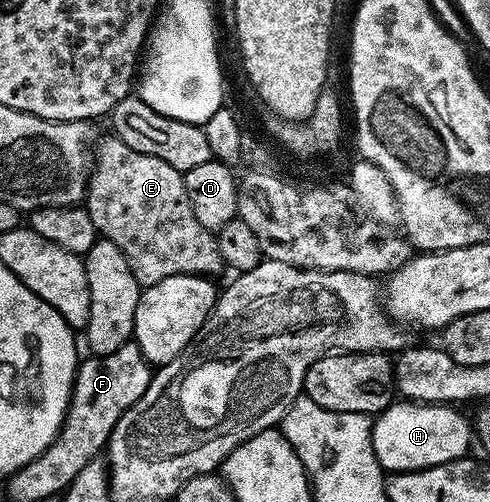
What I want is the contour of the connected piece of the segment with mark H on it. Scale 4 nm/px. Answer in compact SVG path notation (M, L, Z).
M393 402L375 417L372 425L372 445L380 467L385 473L413 472L430 466L445 464L451 460L462 460L469 455L468 447L474 444L474 428L455 407L447 404L423 402Z

